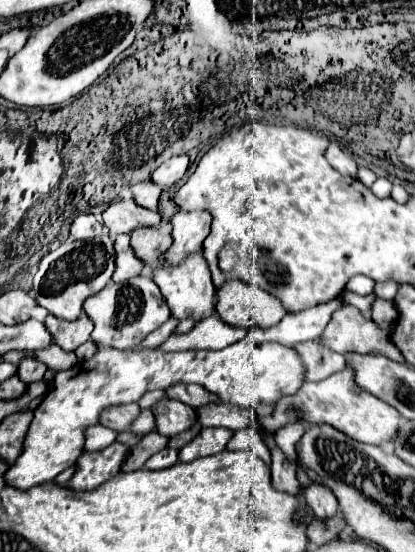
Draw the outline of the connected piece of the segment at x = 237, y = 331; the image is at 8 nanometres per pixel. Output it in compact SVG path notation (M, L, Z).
M218 313L198 321L188 333L172 333L162 349L164 351L200 351L200 349L224 349L246 335L246 329L224 323Z

